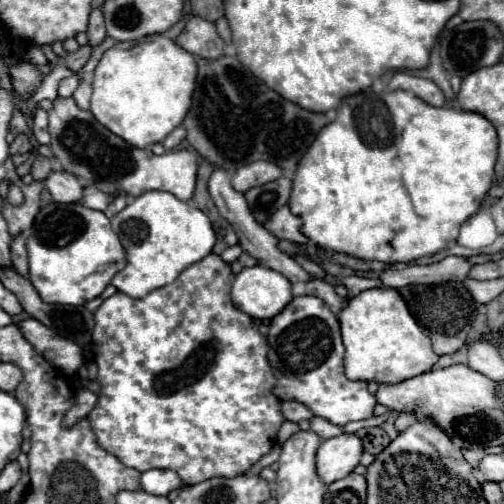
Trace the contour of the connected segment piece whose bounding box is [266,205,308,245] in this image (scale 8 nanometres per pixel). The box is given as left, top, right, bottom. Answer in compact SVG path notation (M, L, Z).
M286 205L282 209L278 209L274 213L274 217L270 217L270 221L266 221L266 229L272 235L276 235L278 239L286 239L296 245L304 245L304 243L308 243L308 239L300 231L300 225L302 225L300 217L292 215L292 211Z

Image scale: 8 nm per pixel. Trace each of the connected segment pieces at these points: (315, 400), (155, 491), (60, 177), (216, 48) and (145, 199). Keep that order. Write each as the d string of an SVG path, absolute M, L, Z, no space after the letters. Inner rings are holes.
M304 295L304 297L294 297L286 309L282 309L282 313L278 313L268 327L268 361L272 365L274 375L278 379L278 385L274 387L274 395L280 401L298 401L302 405L306 405L316 417L322 417L334 425L346 425L350 421L362 421L362 419L370 419L374 417L374 407L376 407L376 397L368 391L368 383L366 381L350 381L344 375L344 345L342 345L342 337L340 337L340 325L338 319L334 317L334 313L328 309L328 305L312 295ZM310 351L318 351L318 355L310 355Z
M150 469L140 477L140 487L152 495L168 495L174 489L182 487L180 477L170 469Z
M54 171L44 179L44 185L56 203L78 203L82 199L84 183L70 173Z
M190 17L176 43L192 55L216 59L224 55L224 41L218 37L214 23L202 17Z
M146 191L132 199L112 217L112 229L126 249L126 267L114 275L112 285L132 299L142 299L150 291L170 285L184 269L210 255L216 243L210 219L200 209L166 191Z

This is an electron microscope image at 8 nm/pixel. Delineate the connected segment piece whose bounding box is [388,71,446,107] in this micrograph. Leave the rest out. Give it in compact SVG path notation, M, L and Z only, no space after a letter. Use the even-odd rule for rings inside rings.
M394 73L392 81L388 83L388 89L390 91L396 91L396 89L404 89L404 91L410 91L414 93L416 97L420 97L422 101L434 105L434 107L444 107L446 105L446 97L442 93L442 89L430 81L430 79L422 79L422 77L412 77L408 73Z

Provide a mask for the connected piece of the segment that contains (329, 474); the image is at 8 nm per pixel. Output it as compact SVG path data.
M342 433L326 439L316 453L316 473L326 485L344 479L360 463L362 441L356 435Z

